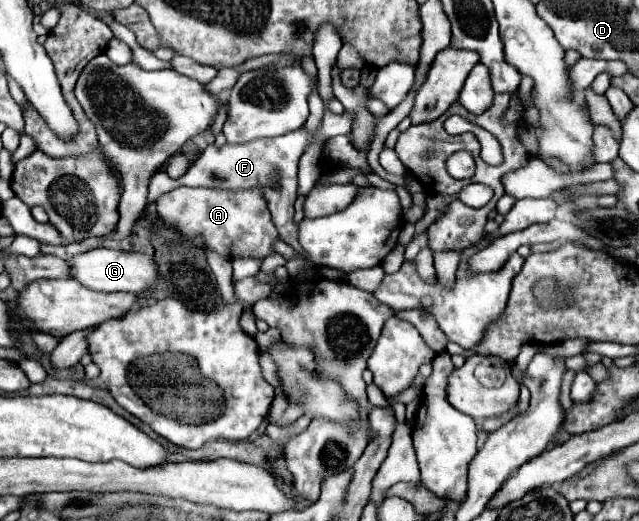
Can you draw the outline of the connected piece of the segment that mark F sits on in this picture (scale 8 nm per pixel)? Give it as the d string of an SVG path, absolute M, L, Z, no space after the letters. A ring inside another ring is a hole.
M299 128L293 136L283 134L271 140L253 140L247 144L225 144L223 148L217 148L215 144L207 146L205 152L197 162L191 164L185 176L181 178L169 178L167 172L159 170L149 184L149 204L157 200L163 192L169 192L177 186L191 186L191 188L215 188L215 190L247 190L247 188L261 188L263 196L269 204L273 224L279 230L281 240L285 240L289 246L293 246L299 254L306 258L303 248L297 242L297 226L293 224L293 204L297 198L297 162L301 154L309 148L313 142L307 128Z

